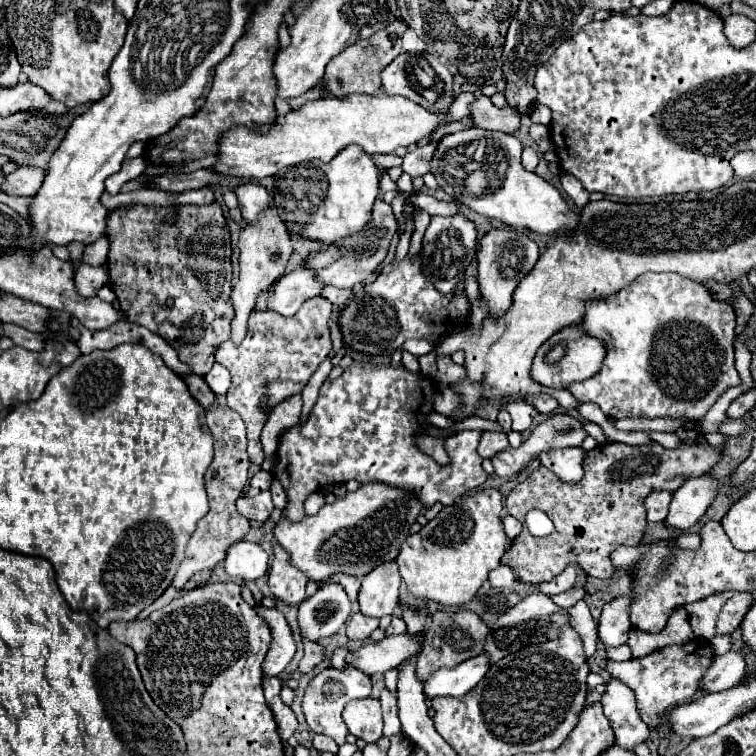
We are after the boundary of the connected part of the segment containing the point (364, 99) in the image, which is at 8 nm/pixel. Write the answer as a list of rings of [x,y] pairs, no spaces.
[[[349,94],[343,98],[319,98],[307,102],[299,110],[291,110],[287,116],[277,118],[275,130],[257,134],[249,128],[233,128],[223,134],[219,144],[219,162],[213,170],[227,176],[267,178],[277,174],[285,166],[295,166],[305,160],[319,158],[331,162],[349,144],[361,146],[367,154],[393,154],[399,146],[413,146],[427,138],[447,114],[431,112],[403,96],[387,94]]]

